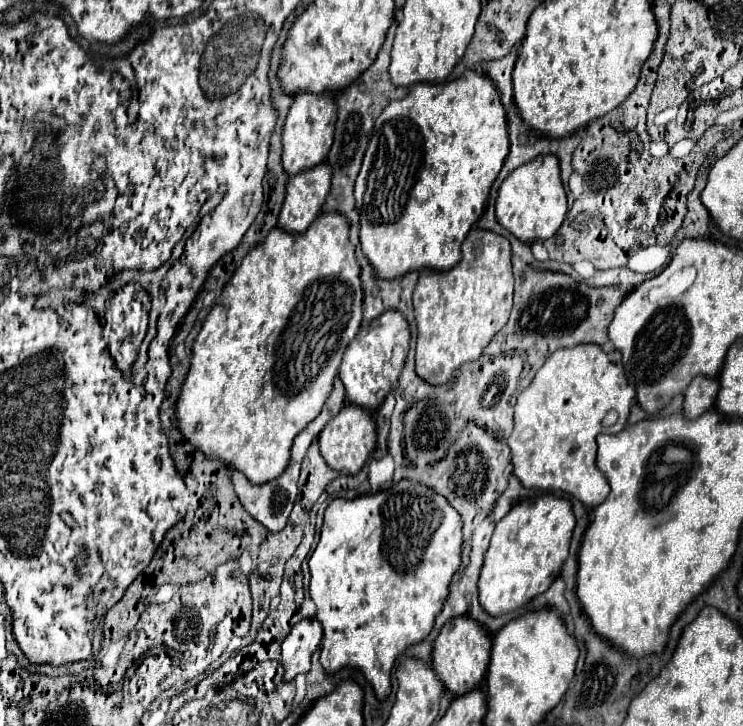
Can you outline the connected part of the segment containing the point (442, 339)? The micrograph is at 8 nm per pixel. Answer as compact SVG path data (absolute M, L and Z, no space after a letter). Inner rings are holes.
M473 228L463 242L461 254L463 254L461 262L449 272L441 274L439 270L429 270L429 268L421 270L413 294L415 320L417 320L417 356L415 356L417 374L433 386L445 384L461 364L477 360L483 348L491 342L491 338L507 324L513 308L513 272L511 272L509 240L491 230Z

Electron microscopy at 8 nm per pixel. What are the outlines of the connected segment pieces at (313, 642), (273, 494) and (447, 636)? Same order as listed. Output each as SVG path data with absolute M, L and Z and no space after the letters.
M305 618L297 622L281 646L281 666L285 670L285 682L295 680L299 674L307 674L311 668L311 656L321 644L323 628L317 618Z
M335 378L333 392L331 392L331 396L327 398L327 402L325 402L321 414L293 440L293 446L291 446L291 460L289 460L285 472L283 472L279 478L275 478L275 480L271 480L271 482L267 482L267 484L261 484L261 486L253 486L239 470L229 468L233 486L235 486L235 494L239 496L243 508L245 508L257 522L261 522L269 532L279 532L279 530L285 526L285 522L287 522L287 518L289 518L289 512L291 512L291 508L293 508L293 502L295 502L295 498L297 498L297 492L299 492L299 490L297 490L297 478L299 478L299 468L301 468L303 456L305 456L307 448L311 446L311 442L313 442L313 440L319 436L319 432L325 428L325 424L327 424L333 416L339 414L339 410L343 408L343 404L345 404L345 388L343 388L341 380Z
M467 616L447 622L433 646L433 668L439 674L441 682L447 686L447 690L451 690L455 696L461 696L479 686L479 682L487 672L489 658L491 658L491 638L487 636L487 632L479 622L473 622Z

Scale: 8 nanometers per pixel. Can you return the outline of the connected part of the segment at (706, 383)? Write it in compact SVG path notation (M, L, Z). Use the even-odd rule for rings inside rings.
M695 376L685 390L683 414L687 414L687 418L701 416L703 412L707 412L715 406L717 394L719 394L719 382L715 378Z

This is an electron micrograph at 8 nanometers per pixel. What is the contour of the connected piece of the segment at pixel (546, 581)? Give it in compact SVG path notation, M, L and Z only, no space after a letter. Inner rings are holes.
M551 494L531 496L515 504L509 514L497 522L479 578L479 602L483 610L497 616L511 612L533 596L545 592L559 576L569 554L569 542L575 528L575 516L569 500Z

